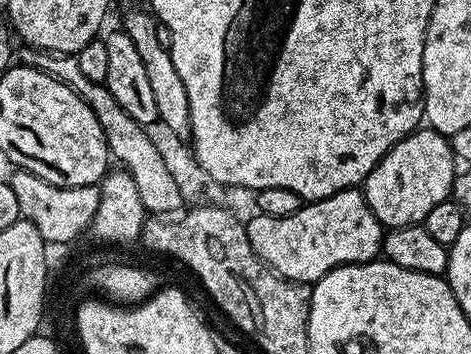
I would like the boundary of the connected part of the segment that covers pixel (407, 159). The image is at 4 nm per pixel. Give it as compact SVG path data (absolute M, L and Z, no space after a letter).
M428 126L403 138L371 170L363 182L367 206L386 229L420 224L439 202L450 199L455 175L450 141Z

